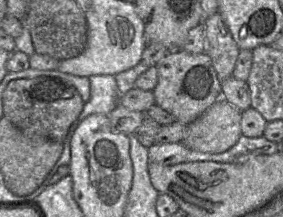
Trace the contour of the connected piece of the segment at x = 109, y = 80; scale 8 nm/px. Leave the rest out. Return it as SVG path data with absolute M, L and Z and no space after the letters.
M93 75L89 77L90 98L84 104L79 117L70 126L64 140L63 152L56 162L57 165L69 165L71 159L71 139L78 125L89 115L102 114L108 115L113 111L119 101L119 91L114 75Z

